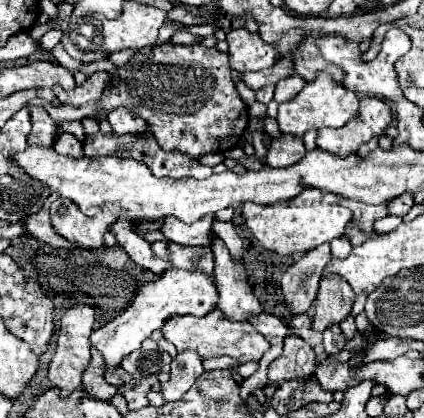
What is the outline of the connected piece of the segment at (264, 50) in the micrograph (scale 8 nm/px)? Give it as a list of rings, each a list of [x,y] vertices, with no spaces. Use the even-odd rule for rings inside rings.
[[[245,27],[233,29],[227,33],[229,43],[229,63],[231,69],[243,71],[261,71],[273,67],[277,61],[275,49],[261,39],[259,33],[251,33]]]

